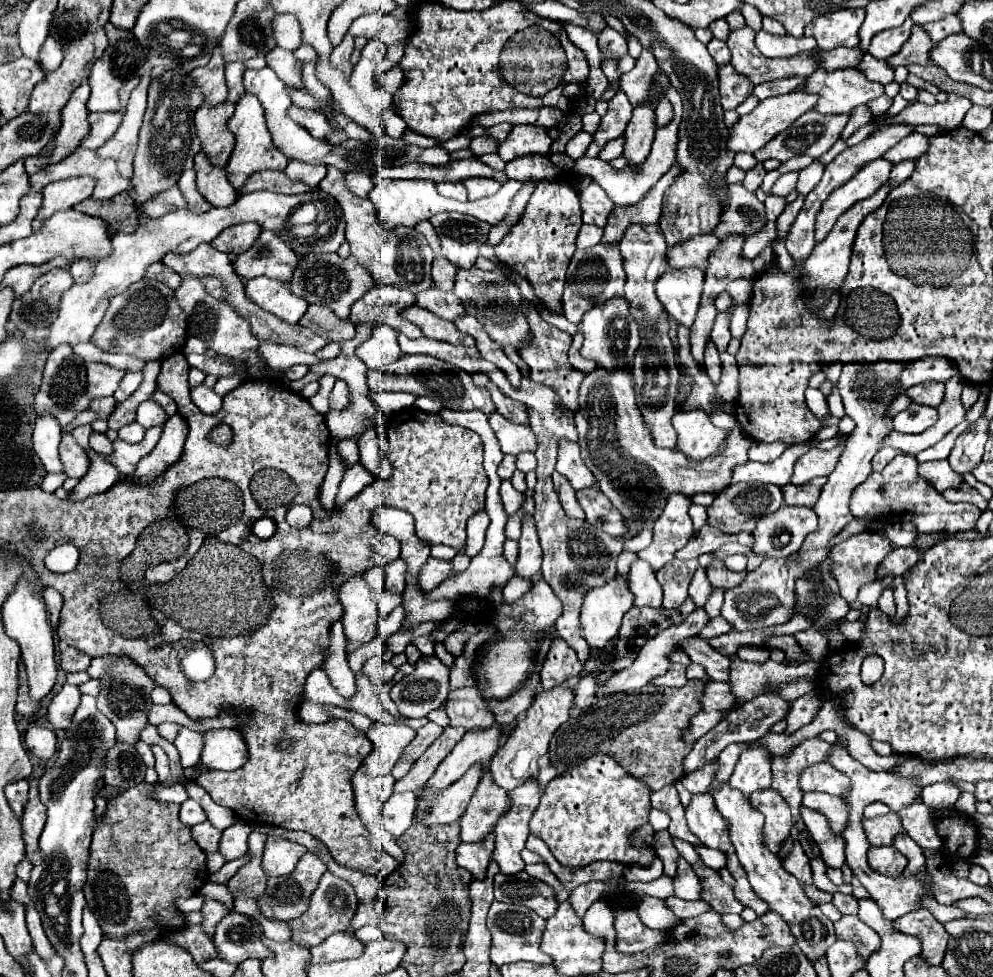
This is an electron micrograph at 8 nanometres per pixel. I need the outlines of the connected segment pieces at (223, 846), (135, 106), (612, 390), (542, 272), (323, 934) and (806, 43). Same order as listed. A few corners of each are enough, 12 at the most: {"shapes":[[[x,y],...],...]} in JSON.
{"shapes":[[[238,820],[222,832],[220,854],[228,862],[248,852],[252,826]],[[150,76],[130,94],[116,134],[98,148],[132,178],[132,158],[146,110]],[[628,368],[590,372],[580,456],[626,532],[670,492],[722,492],[740,428],[700,462],[654,444]],[[576,190],[534,194],[496,258],[562,314],[582,210]],[[326,872],[308,910],[288,922],[308,948],[346,930],[358,900],[352,884]],[[756,34],[768,58],[786,58],[816,48],[814,38]]]}

